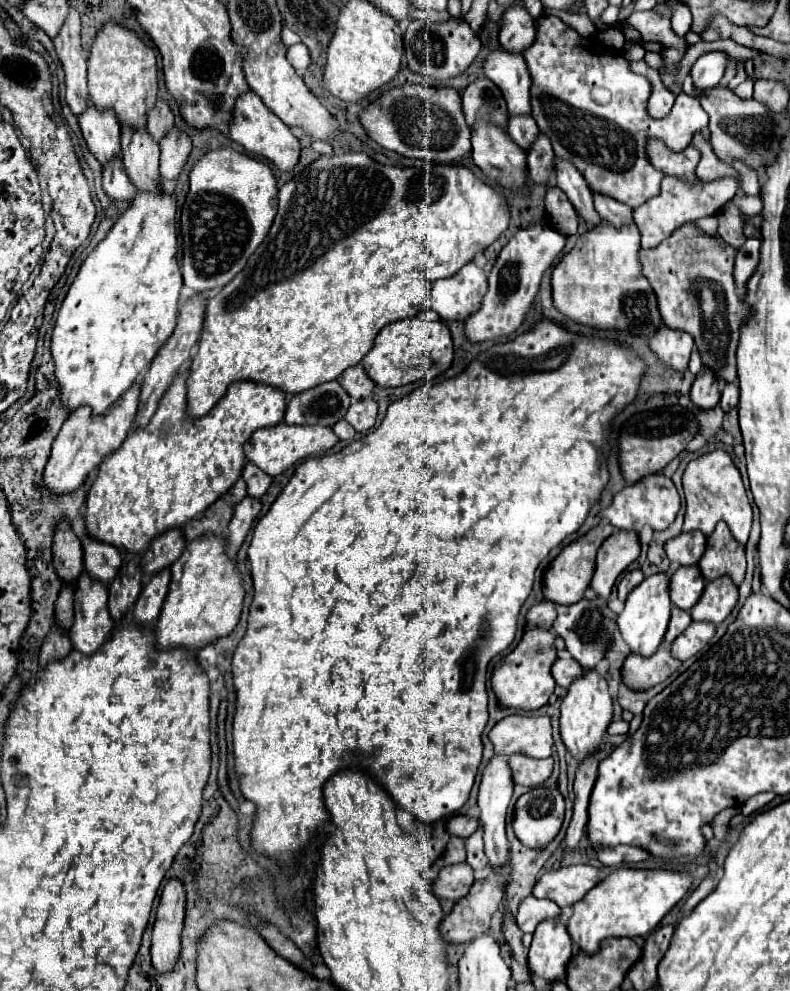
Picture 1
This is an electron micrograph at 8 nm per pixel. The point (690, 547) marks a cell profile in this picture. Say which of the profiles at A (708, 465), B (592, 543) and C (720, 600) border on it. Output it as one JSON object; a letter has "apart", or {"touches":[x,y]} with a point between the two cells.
{"A":{"touches":[695,530]},"B":"apart","C":"apart"}

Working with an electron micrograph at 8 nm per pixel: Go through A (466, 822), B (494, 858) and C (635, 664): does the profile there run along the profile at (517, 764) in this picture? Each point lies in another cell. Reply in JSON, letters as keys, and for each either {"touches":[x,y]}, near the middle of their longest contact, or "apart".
{"A":"apart","B":{"touches":[511,770]},"C":"apart"}

